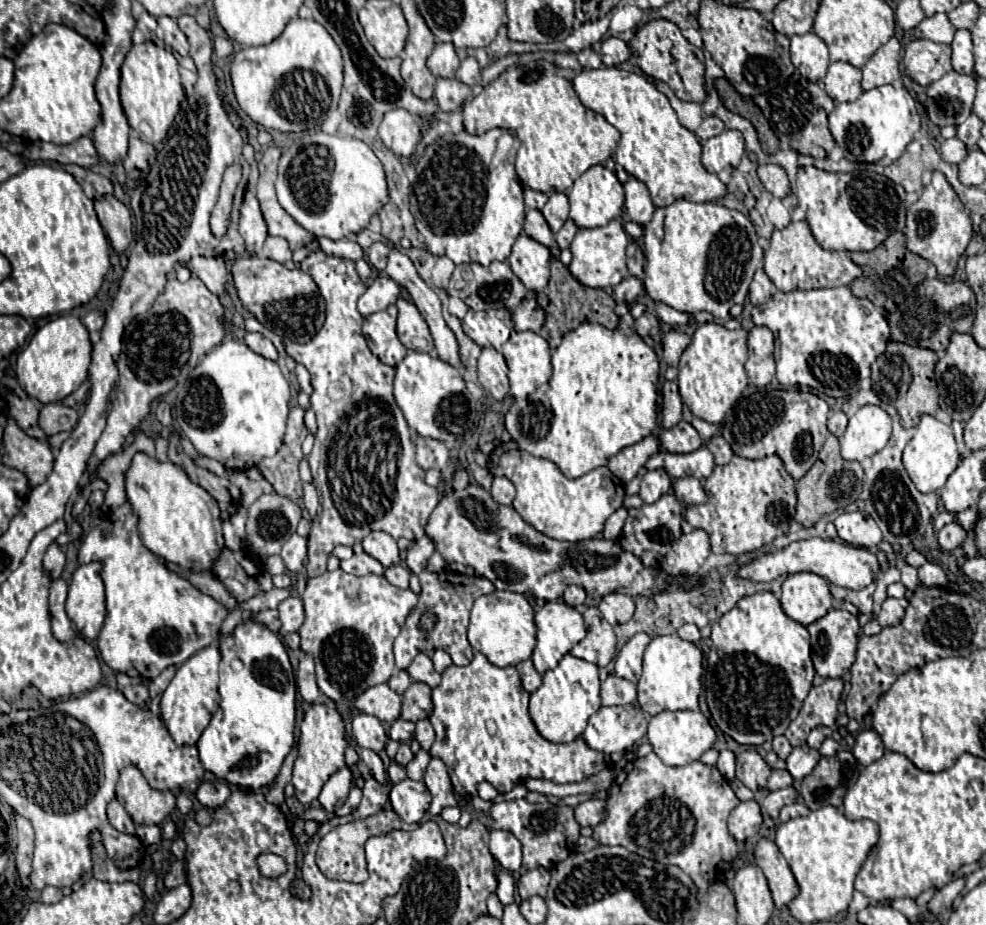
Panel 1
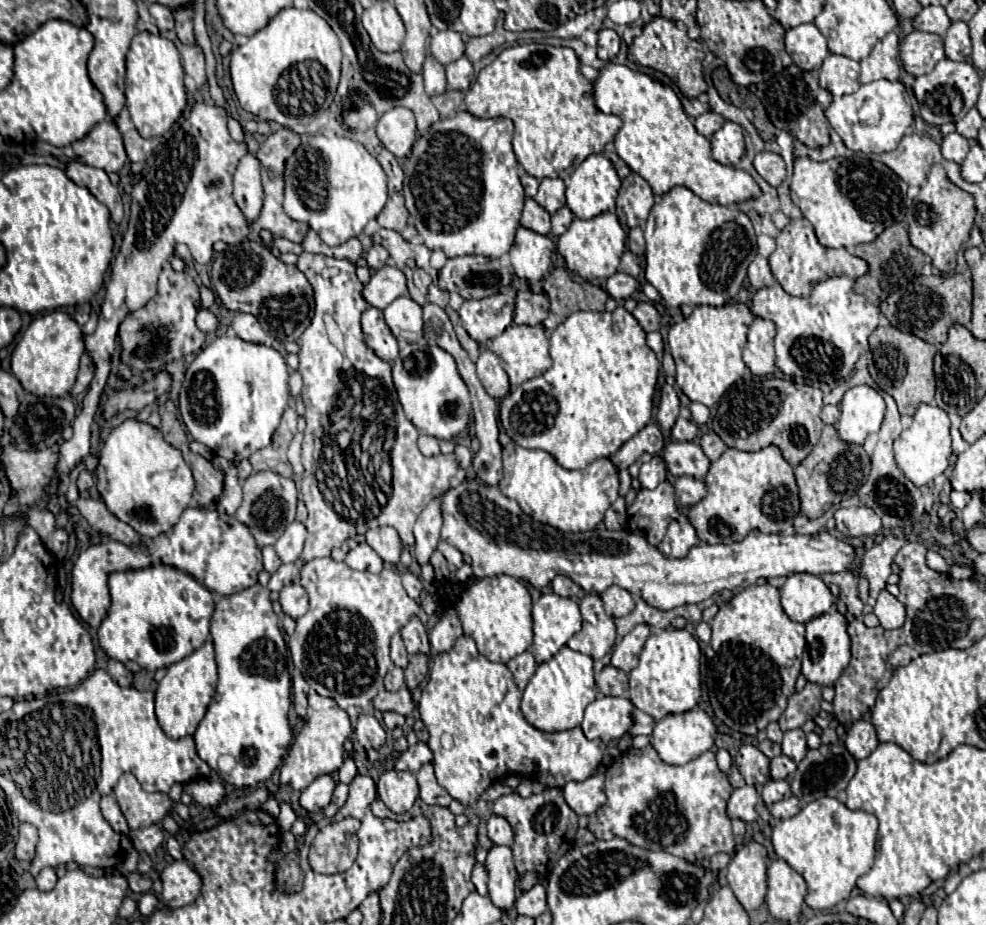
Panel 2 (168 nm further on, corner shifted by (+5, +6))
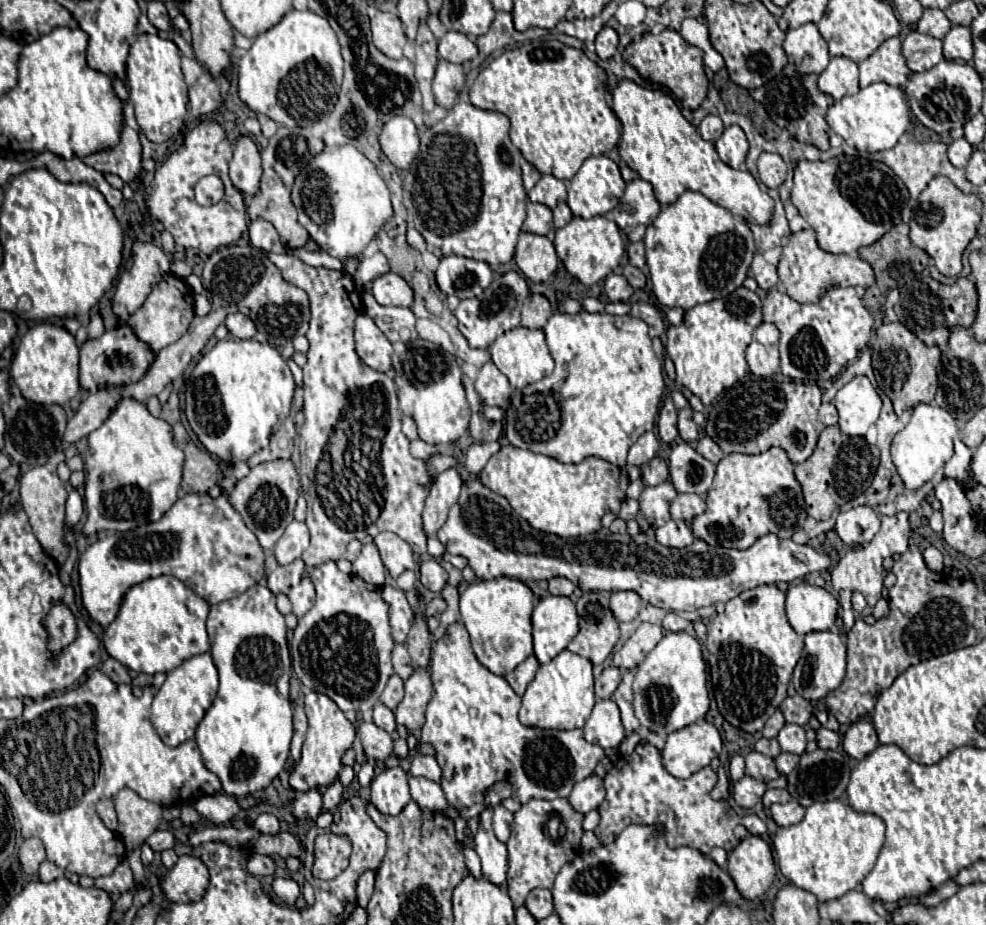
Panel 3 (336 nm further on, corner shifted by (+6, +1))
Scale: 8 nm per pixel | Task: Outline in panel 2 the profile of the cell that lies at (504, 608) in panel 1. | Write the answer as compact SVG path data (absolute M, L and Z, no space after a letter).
M498 575L476 581L456 601L458 617L464 635L476 641L478 651L488 661L508 663L512 657L524 653L532 645L532 601L528 589L514 577Z

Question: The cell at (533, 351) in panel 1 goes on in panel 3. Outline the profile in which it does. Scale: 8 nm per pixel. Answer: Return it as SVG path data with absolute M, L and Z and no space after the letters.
M515 328L499 336L491 346L489 346L493 364L509 378L513 388L525 388L533 382L539 382L553 370L553 358L549 354L545 334L541 330L529 330L529 328Z

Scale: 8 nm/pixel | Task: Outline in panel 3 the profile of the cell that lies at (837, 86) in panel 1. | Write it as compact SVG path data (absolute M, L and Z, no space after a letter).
M845 56L831 58L829 66L819 76L819 90L841 100L847 94L859 92L859 70L857 64Z

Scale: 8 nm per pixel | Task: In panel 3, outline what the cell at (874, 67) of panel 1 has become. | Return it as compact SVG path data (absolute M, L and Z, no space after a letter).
M899 38L885 40L877 48L877 52L859 62L859 72L861 72L859 84L863 88L875 82L885 82L889 86L905 88L911 70L907 68L905 58L901 54L901 40Z

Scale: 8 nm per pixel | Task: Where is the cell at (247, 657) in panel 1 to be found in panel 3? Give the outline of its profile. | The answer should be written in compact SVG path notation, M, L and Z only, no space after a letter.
M255 584L237 598L211 605L207 618L211 656L219 670L219 692L199 724L195 740L203 764L221 780L223 790L231 796L247 796L267 788L285 768L289 758L289 744L293 737L293 708L289 696L291 658L287 650L285 616L275 608L273 598L275 594L267 586Z

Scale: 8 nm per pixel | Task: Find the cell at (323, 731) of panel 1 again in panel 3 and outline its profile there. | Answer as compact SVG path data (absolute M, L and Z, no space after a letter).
M309 692L303 698L305 704L305 714L309 720L309 730L307 730L307 738L301 750L301 760L299 764L293 768L289 784L293 790L299 792L307 792L311 788L325 788L329 786L339 770L341 770L341 756L345 754L345 750L351 748L353 740L355 740L355 726L345 718L345 714L339 710L339 706L335 706L335 702L331 702L331 698L327 698L325 694L315 694Z

